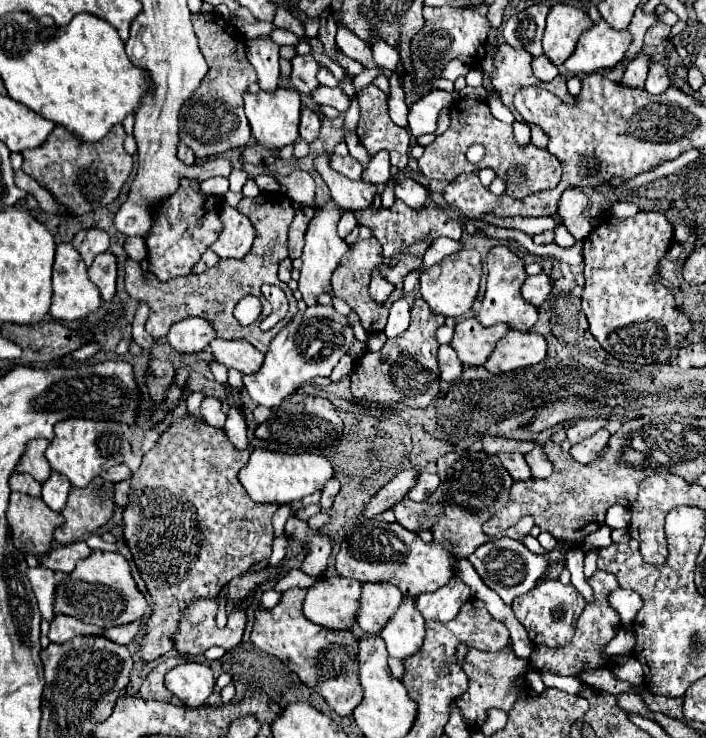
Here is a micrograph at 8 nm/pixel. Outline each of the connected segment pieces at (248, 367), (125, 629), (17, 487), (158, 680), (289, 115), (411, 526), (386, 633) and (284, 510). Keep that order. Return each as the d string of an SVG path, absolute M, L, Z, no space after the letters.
M216 339L210 343L210 351L218 363L224 363L228 369L238 369L244 375L256 373L264 361L264 355L242 339Z
M128 623L128 625L122 625L122 627L110 627L110 629L104 629L104 631L106 633L102 633L102 635L106 639L128 645L140 633L140 625L138 623Z
M12 473L10 489L18 493L26 493L26 495L36 495L36 497L40 495L40 483L28 473Z
M170 657L167 660L160 661L144 679L142 687L140 687L140 697L142 699L154 699L154 701L168 701L174 705L182 705L178 697L174 697L170 691L166 691L164 687L164 673L168 673L174 667L186 663L187 659L181 657Z
M278 87L276 91L258 91L244 93L244 109L252 127L252 135L260 145L268 149L282 149L298 139L298 121L300 121L300 93L292 87Z
M408 497L398 501L394 507L394 515L398 523L402 523L408 531L420 531L420 529L432 529L438 515L442 515L442 505L430 505L430 503L416 503Z
M408 595L400 601L394 617L390 617L380 631L380 637L386 641L386 649L392 657L404 659L420 649L424 633L424 617L416 609L416 597Z
M280 505L278 511L274 513L274 533L282 533L284 531L284 525L286 525L286 519L290 517L292 513L292 505Z

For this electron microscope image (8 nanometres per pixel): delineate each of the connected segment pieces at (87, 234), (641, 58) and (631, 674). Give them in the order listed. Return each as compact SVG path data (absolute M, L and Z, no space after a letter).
M88 229L88 231L78 231L72 239L74 249L82 255L84 263L90 265L96 255L108 251L108 233L102 229Z
M638 55L636 59L632 59L628 65L626 65L626 73L622 77L622 83L624 85L630 85L630 87L638 87L638 89L644 89L644 81L646 81L646 65L650 63L650 57L646 55Z
M630 657L624 667L614 669L614 675L616 675L618 679L630 681L630 683L634 683L634 685L642 685L642 681L644 681L644 671L642 671L642 665L640 665L640 661L638 661L636 657Z

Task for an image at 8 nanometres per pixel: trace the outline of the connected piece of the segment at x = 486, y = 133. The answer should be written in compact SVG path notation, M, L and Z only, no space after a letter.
M460 99L450 107L450 127L448 131L444 131L442 135L438 135L430 145L424 147L424 155L418 159L418 169L422 171L424 177L428 179L438 179L438 181L454 181L456 175L460 173L472 173L476 169L474 163L470 163L466 159L466 149L474 143L484 145L486 155L482 159L482 163L478 163L478 167L492 167L496 171L498 177L506 179L510 169L522 169L520 161L528 161L528 153L524 149L512 149L514 145L514 135L512 135L512 127L494 119L488 105L484 101L466 101Z

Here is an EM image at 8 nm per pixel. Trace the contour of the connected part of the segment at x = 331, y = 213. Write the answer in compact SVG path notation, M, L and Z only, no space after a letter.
M332 199L316 207L316 213L306 229L304 235L304 251L302 251L302 269L300 269L300 279L298 279L298 291L302 293L302 299L306 305L314 305L316 297L320 293L326 293L330 289L330 277L342 259L342 255L348 251L348 243L338 237L336 233L336 223L340 219L340 209L334 205Z

